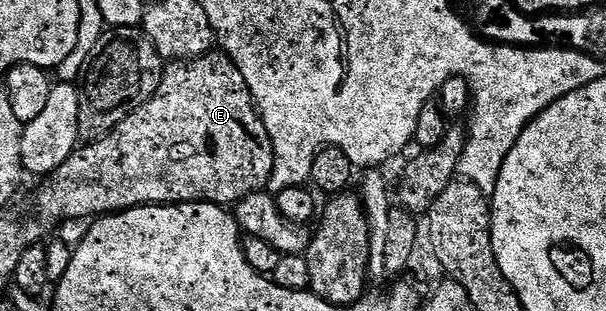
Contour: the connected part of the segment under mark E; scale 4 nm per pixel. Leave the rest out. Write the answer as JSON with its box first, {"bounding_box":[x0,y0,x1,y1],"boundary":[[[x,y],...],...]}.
{"bounding_box":[40,51,273,221],"boundary":[[[213,51],[189,61],[165,64],[157,96],[137,107],[105,137],[77,147],[70,159],[43,182],[40,209],[46,220],[64,221],[67,217],[95,219],[140,205],[180,205],[183,201],[209,201],[232,207],[246,195],[261,192],[267,186],[273,165],[272,144],[256,112],[246,79],[242,79],[227,53]]]}

